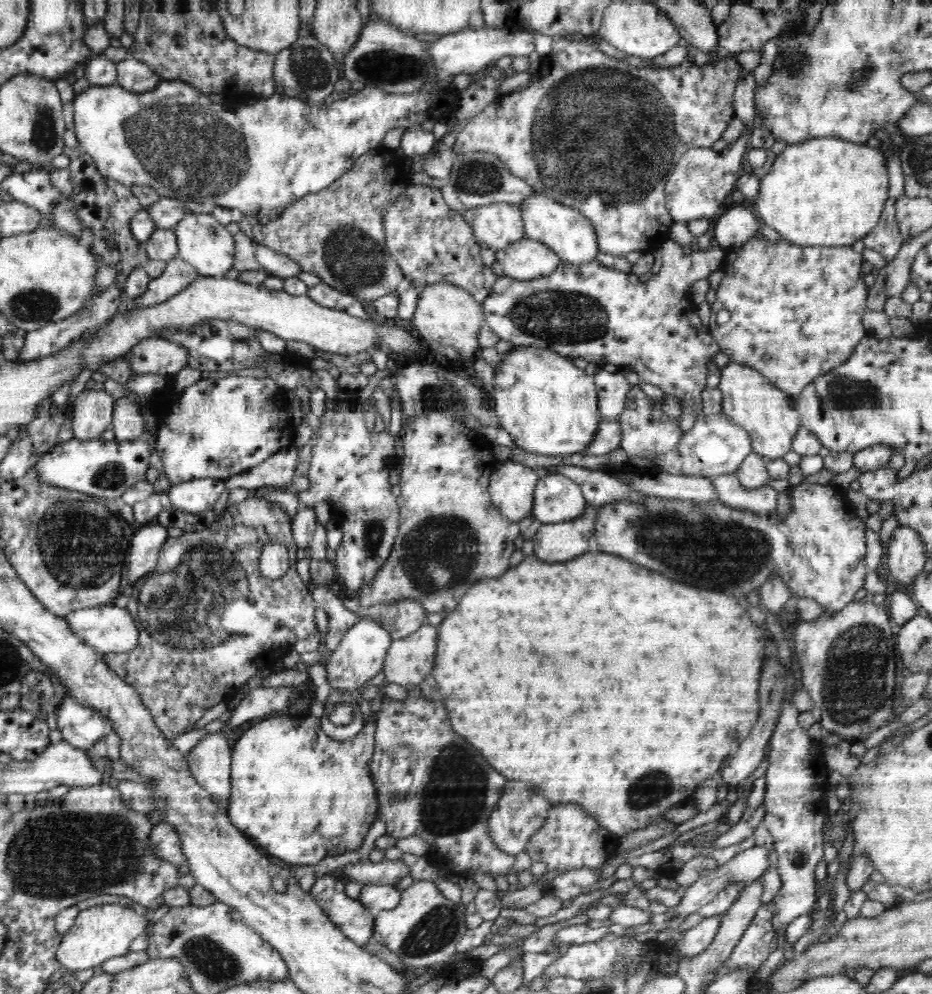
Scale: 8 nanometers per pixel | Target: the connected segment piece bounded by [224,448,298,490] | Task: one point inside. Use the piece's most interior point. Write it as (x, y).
(279, 470)

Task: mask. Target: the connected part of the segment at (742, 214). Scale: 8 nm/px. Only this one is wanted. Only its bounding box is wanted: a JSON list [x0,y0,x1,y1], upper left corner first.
[712,204,761,247]

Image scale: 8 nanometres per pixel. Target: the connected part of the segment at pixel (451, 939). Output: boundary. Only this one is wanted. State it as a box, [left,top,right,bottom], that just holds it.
[373,880,466,969]

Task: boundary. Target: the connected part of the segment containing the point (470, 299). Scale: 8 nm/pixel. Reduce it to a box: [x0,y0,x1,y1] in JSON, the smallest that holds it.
[412,282,485,360]

